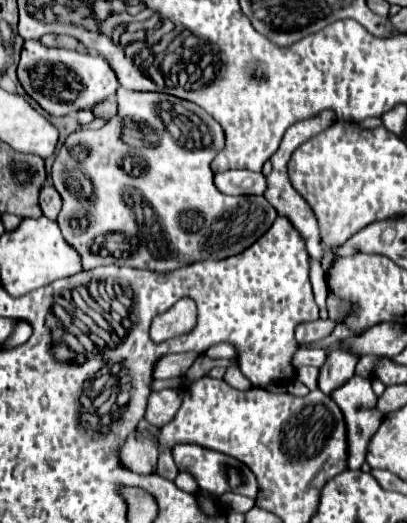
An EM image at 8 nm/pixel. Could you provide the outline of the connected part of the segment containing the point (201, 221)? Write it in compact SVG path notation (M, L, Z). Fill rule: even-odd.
M120 87L118 115L112 117L98 131L72 133L56 155L56 161L52 165L52 179L54 187L64 199L64 207L58 215L58 225L64 239L82 255L84 269L96 269L104 265L128 265L136 269L168 273L204 259L226 259L242 253L272 227L276 209L278 215L284 215L292 221L292 225L304 237L310 257L320 263L324 249L320 245L317 219L308 201L292 187L286 167L296 147L300 147L320 131L332 127L334 123L336 115L332 111L322 111L312 119L294 123L294 127L284 133L280 147L270 158L272 173L266 177L266 193L258 197L228 197L214 185L214 171L210 169L216 153L224 149L224 129L220 127L220 123L216 123L212 115L208 115L202 107L190 101L166 93L134 93Z

